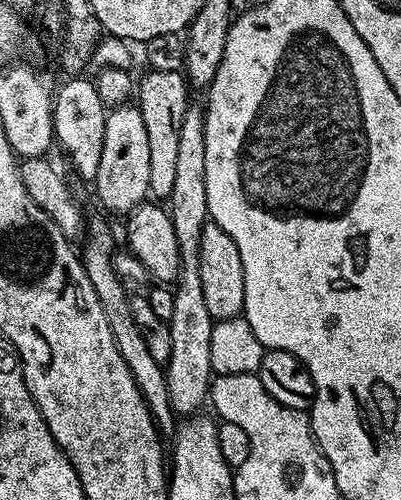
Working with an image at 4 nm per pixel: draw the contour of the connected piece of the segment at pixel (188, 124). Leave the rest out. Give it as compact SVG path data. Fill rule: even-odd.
M187 107L184 122L180 122L180 138L177 145L177 171L174 188L168 197L168 211L173 219L173 230L176 231L177 244L180 246L181 270L174 282L173 301L175 309L170 319L169 333L172 339L172 356L165 365L166 381L169 388L169 400L173 410L180 416L195 415L202 404L205 405L209 395L209 387L213 372L211 370L211 330L214 321L208 314L208 306L204 301L203 287L200 281L199 242L203 226L208 222L207 210L207 179L204 178L204 134L206 133L206 113L201 107Z

